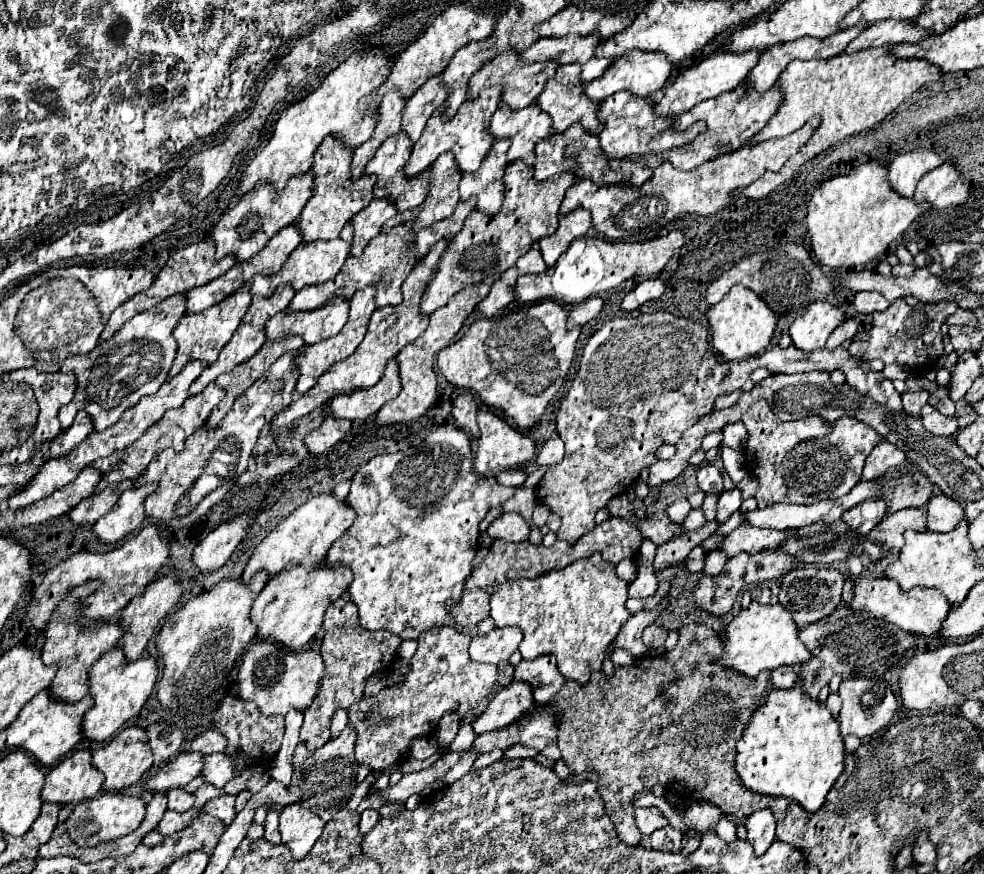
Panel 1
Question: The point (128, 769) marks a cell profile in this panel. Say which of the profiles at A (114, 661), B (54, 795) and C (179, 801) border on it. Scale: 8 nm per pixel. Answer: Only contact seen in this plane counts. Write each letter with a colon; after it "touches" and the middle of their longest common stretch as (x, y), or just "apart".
A: touches (115, 733)
B: touches (99, 770)
C: apart

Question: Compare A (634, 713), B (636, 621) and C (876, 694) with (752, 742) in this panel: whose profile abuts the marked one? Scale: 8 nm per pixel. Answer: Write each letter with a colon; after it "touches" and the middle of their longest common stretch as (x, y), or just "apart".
A: touches (736, 754)
B: apart
C: touches (839, 727)

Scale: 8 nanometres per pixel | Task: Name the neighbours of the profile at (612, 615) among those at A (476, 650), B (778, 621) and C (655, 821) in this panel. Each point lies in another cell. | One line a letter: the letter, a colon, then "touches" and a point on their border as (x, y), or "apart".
A: touches (519, 628)
B: apart
C: apart

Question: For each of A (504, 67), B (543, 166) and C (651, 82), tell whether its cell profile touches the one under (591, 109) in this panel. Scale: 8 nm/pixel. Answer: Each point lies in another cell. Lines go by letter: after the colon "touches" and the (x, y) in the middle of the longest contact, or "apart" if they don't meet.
A: touches (545, 83)
B: touches (581, 126)
C: touches (589, 97)

